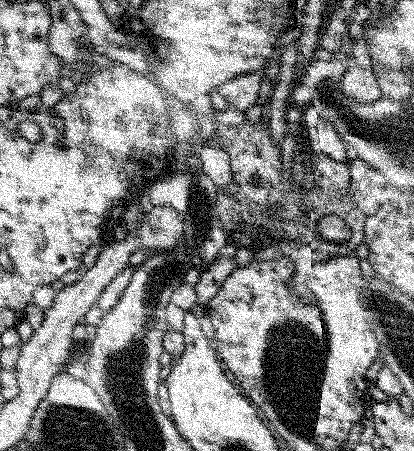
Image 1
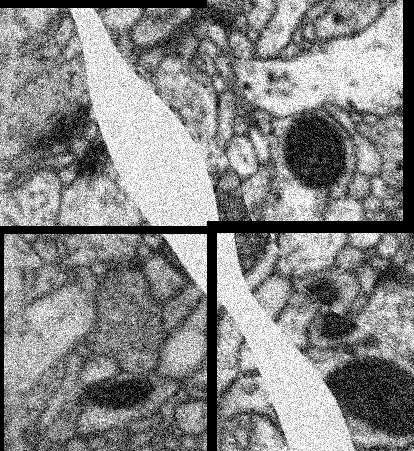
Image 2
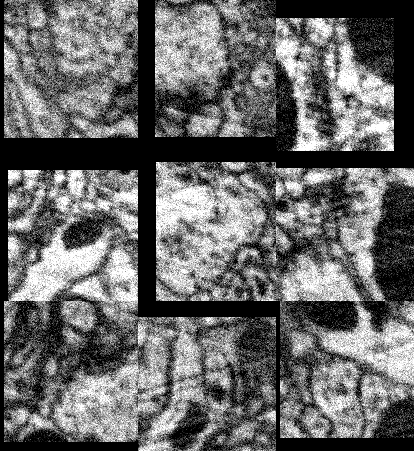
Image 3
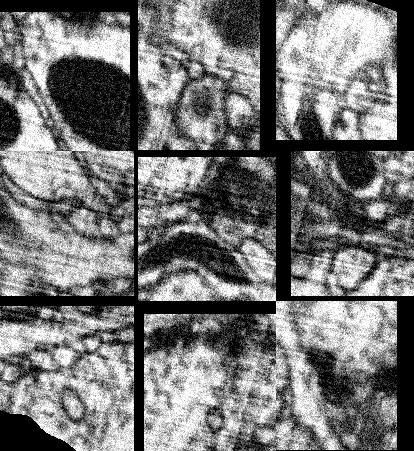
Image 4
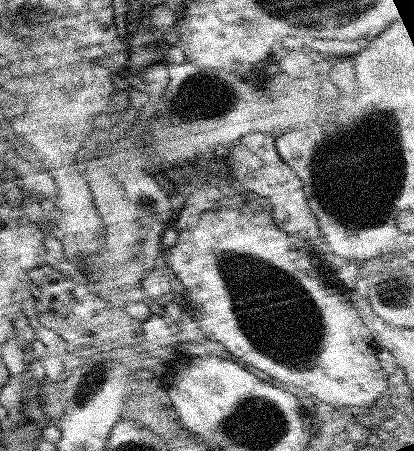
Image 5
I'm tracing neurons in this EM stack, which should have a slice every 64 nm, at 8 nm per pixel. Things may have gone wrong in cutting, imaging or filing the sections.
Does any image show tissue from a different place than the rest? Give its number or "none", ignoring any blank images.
2

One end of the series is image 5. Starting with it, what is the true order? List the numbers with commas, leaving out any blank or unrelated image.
5, 3, 4, 1

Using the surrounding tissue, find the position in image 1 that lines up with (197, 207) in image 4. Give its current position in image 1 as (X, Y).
(239, 248)

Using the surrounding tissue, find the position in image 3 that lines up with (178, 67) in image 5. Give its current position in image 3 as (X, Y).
(37, 417)

